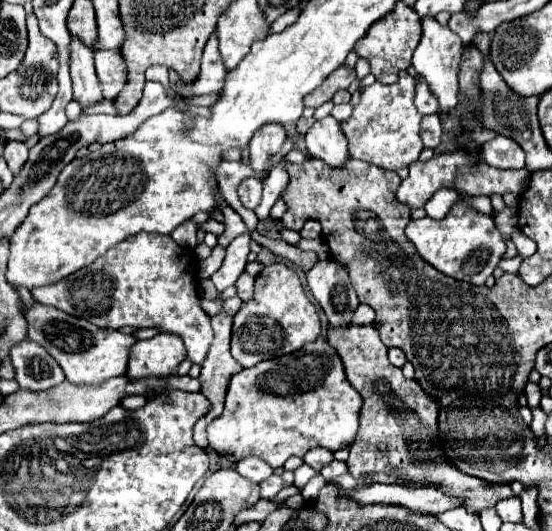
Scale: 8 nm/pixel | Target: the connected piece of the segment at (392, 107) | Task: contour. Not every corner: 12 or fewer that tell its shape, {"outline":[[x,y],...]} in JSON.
{"outline":[[414,77],[366,87],[342,121],[354,159],[396,171],[424,149]]}

